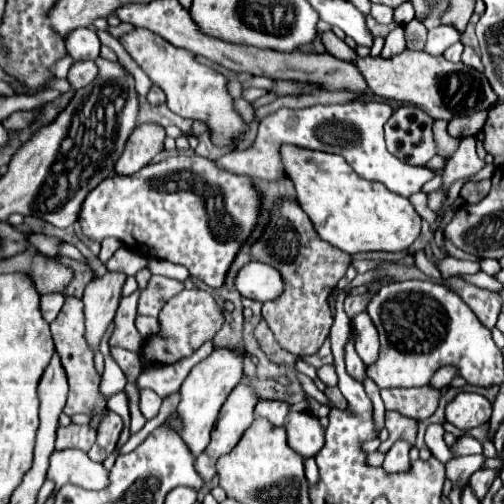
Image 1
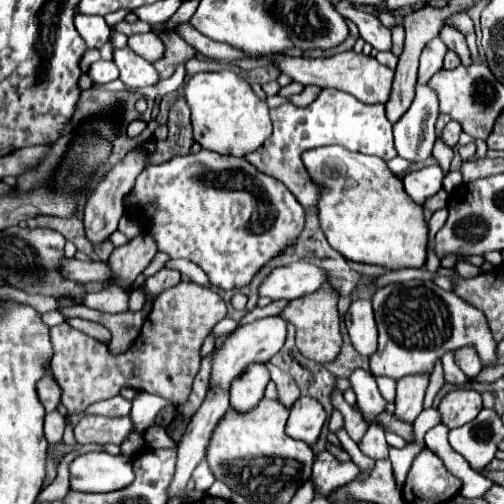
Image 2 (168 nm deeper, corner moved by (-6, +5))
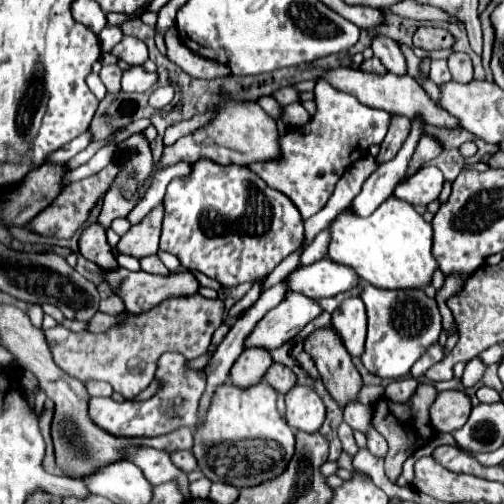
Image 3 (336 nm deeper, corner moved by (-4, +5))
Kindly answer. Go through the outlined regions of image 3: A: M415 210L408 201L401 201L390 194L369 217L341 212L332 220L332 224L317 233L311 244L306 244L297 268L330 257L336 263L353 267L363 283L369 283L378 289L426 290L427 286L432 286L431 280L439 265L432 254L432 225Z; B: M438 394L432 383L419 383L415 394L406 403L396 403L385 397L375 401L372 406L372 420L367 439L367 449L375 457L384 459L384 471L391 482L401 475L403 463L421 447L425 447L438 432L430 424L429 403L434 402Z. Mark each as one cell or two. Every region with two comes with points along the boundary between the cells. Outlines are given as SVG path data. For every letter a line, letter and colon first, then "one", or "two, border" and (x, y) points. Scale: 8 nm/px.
A: two, border (329, 225), (329, 241), (328, 256)
B: two, border (371, 424), (387, 443), (387, 452), (384, 458)

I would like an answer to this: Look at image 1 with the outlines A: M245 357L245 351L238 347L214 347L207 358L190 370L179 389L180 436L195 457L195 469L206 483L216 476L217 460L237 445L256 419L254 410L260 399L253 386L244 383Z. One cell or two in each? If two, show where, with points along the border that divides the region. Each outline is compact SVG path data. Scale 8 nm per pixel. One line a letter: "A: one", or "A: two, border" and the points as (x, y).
A: two, border (243, 381), (226, 396), (212, 425), (208, 443), (195, 457)

